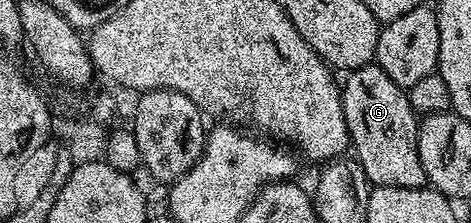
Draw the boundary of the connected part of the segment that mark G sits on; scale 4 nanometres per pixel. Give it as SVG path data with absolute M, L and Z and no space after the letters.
M375 63L365 65L362 69L354 69L346 77L349 78L343 81L341 89L343 113L349 127L352 152L355 154L356 161L362 165L370 186L426 188L425 172L423 163L419 161L419 147L417 146L419 117L411 107L408 92L399 88L387 75L387 71L383 71Z

